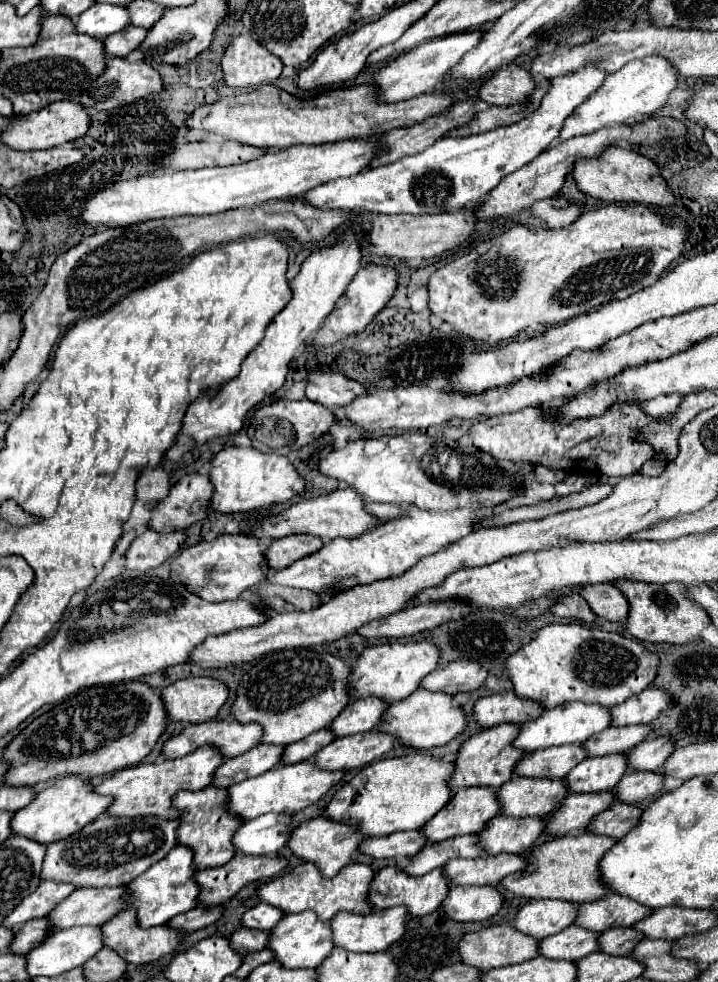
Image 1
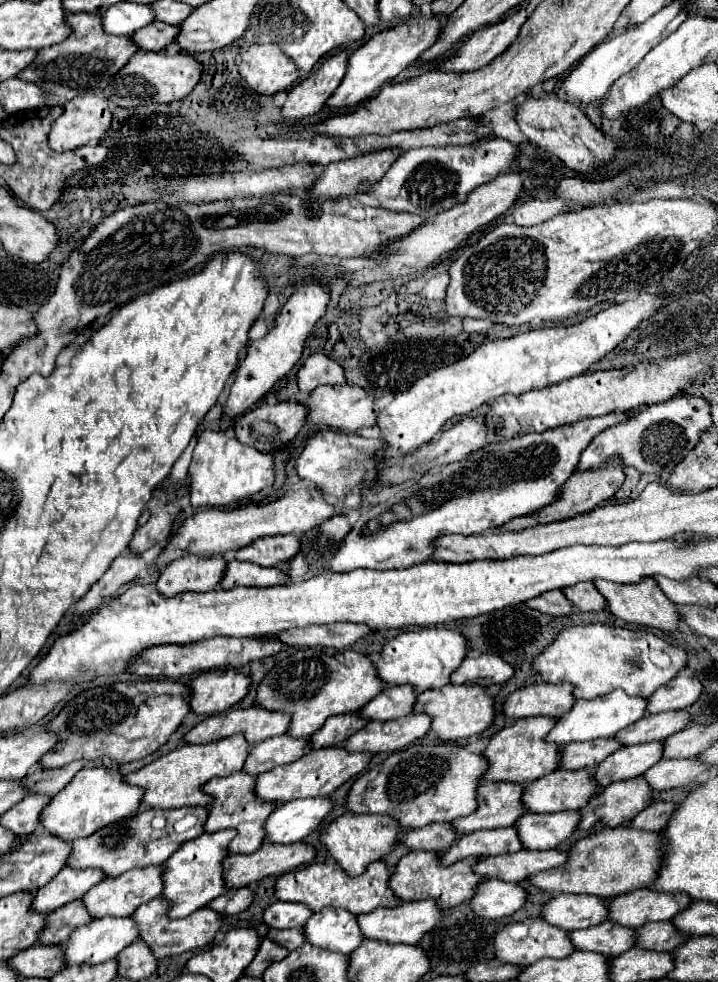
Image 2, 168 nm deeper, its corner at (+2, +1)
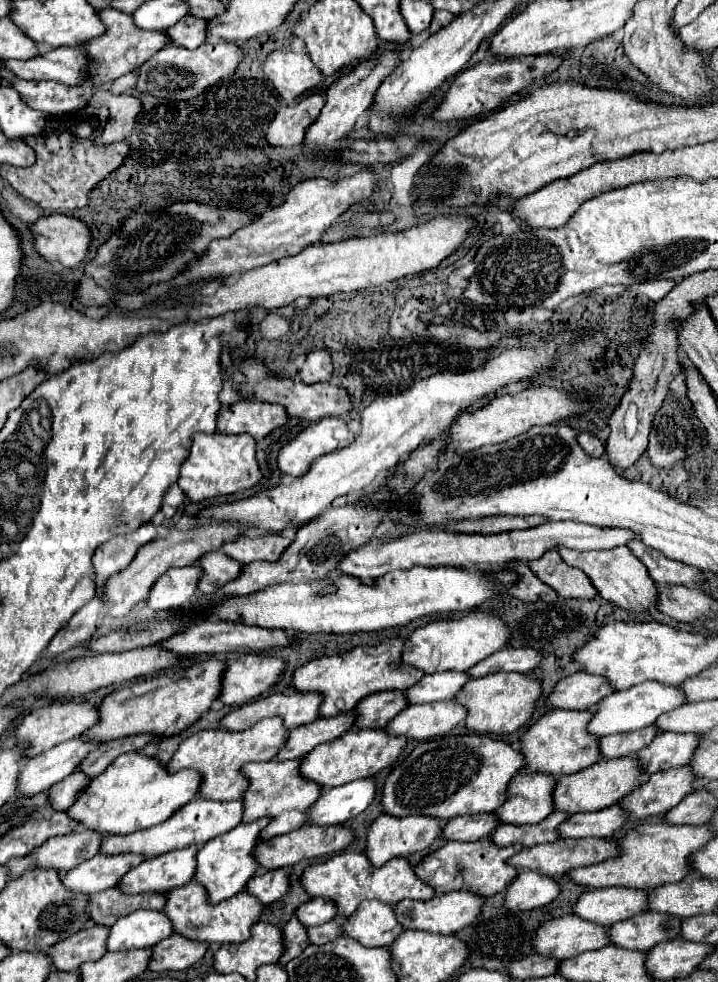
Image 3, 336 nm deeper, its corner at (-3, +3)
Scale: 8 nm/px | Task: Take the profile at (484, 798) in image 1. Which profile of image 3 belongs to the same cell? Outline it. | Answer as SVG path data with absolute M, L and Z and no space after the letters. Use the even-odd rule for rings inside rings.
M519 771L509 785L509 797L505 805L497 809L501 823L525 825L543 821L547 815L555 811L555 783L557 781L553 775Z

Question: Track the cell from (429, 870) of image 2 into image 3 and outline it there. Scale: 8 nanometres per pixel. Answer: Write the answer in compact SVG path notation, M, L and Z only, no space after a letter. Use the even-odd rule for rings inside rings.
M479 839L479 841L447 841L443 847L439 847L435 853L427 855L415 866L415 873L431 885L437 893L449 893L449 891L471 891L479 893L483 897L493 897L495 893L505 891L505 887L517 877L517 867L509 865L507 859L511 859L517 851L523 847L509 845L509 847L497 847L491 839Z

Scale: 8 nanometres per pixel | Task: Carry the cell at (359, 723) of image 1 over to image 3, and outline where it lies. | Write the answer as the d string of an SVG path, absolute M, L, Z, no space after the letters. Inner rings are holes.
M445 671L445 673L425 675L417 685L405 691L407 701L409 703L433 703L433 701L453 699L469 679L471 679L469 673L463 673L463 671L457 671L457 673Z

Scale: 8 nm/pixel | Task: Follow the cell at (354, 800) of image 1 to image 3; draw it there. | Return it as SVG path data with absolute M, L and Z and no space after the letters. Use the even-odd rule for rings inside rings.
M465 733L423 741L387 777L383 807L385 813L395 817L429 815L441 819L497 811L507 799L509 781L525 765L521 751L489 735Z

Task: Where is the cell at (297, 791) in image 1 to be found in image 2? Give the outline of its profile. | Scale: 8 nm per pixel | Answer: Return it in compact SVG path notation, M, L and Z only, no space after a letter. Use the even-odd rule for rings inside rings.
M336 747L312 749L294 763L280 765L268 773L260 773L256 777L254 793L256 793L256 797L260 797L268 803L274 803L274 805L286 803L292 799L304 799L304 797L328 797L342 783L346 783L348 779L362 773L364 767L368 765L370 757L372 757L370 753L348 753L340 747L338 749Z

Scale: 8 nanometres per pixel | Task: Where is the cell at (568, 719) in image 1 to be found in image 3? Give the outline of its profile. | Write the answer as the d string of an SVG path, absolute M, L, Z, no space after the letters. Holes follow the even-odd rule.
M645 681L639 683L631 689L625 691L617 691L613 695L609 695L607 699L603 699L601 703L597 703L595 707L595 717L589 723L589 733L595 735L613 735L613 733L627 733L627 731L637 731L643 727L649 727L657 721L659 715L673 711L681 705L685 705L685 693L681 691L681 687L673 687L673 685L663 685L663 683L655 683L655 681Z

